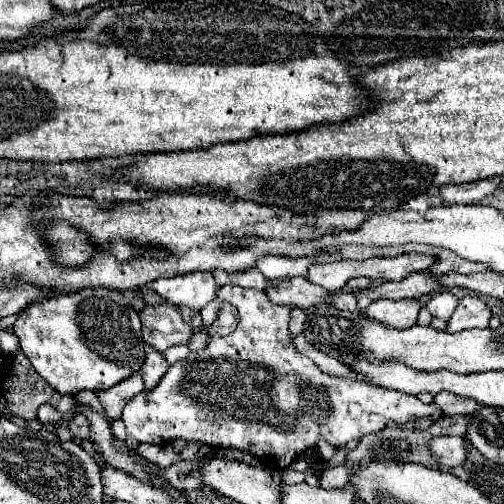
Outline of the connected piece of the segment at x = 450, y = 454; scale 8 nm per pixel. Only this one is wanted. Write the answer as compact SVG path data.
M440 436L430 440L430 450L442 470L462 466L466 460L466 440L460 436Z

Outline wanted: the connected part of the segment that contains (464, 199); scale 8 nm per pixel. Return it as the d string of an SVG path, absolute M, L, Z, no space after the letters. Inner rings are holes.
M485 179L463 183L456 188L452 188L452 184L444 184L440 186L440 196L446 204L476 204L498 188L493 182L494 180Z

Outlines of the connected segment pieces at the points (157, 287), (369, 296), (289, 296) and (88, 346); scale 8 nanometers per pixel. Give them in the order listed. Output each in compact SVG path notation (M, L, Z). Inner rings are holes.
M190 272L174 278L158 278L152 282L156 294L174 306L188 306L202 310L210 300L214 300L218 284L212 272Z
M412 272L410 276L402 278L400 282L382 282L380 286L372 290L358 292L358 308L366 308L368 300L378 300L378 298L392 298L392 300L404 300L404 298L420 298L424 294L434 294L440 292L442 284L438 278L430 272Z
M302 276L268 282L266 294L274 304L298 306L302 310L308 310L310 306L320 306L320 304L332 304L334 302L332 292L324 290L322 286L316 286L316 284L308 282Z
M82 288L74 294L50 296L28 304L14 324L14 334L20 338L20 350L30 360L34 370L60 394L80 390L108 390L130 374L138 372L146 358L146 344L140 332L140 316L118 290L110 288Z

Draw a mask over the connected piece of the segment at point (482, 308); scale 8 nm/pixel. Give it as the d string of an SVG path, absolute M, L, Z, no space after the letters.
M464 296L460 298L452 318L448 320L446 332L460 332L468 328L488 328L492 312L478 296Z

